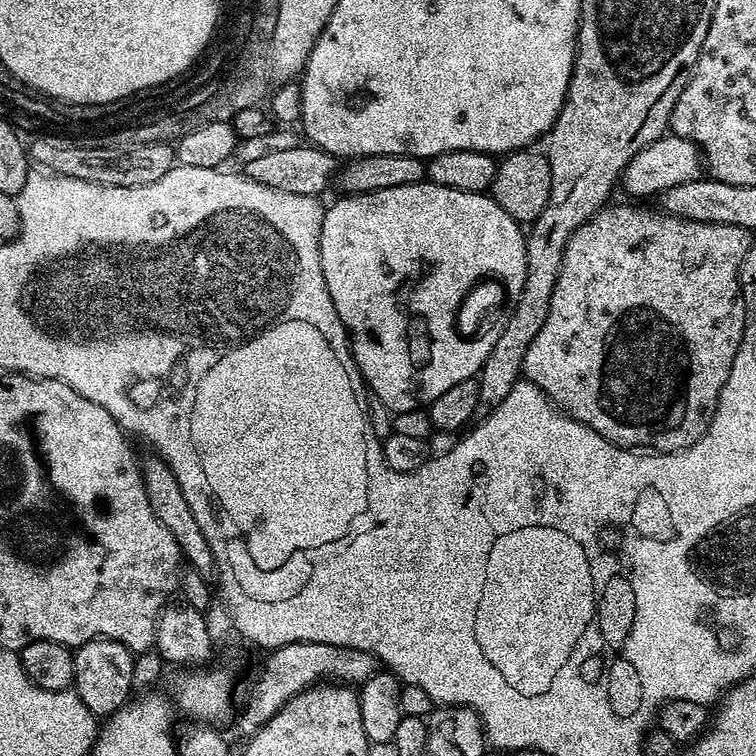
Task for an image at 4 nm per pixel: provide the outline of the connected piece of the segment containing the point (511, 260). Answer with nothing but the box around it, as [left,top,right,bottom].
[320,182,526,414]

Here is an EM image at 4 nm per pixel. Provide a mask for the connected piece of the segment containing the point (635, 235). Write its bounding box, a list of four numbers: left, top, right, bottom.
[522,204,754,454]

